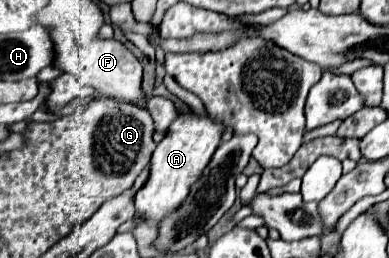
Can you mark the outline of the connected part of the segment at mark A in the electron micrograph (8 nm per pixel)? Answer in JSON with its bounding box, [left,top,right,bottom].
[133,113,223,223]

